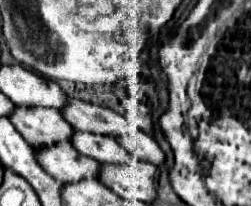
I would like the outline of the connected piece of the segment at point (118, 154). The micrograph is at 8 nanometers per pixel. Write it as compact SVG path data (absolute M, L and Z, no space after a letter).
M74 130L70 144L84 156L90 156L98 162L110 162L110 164L126 164L132 158L124 148L116 144L114 138L102 136L102 134L84 134L80 130Z

